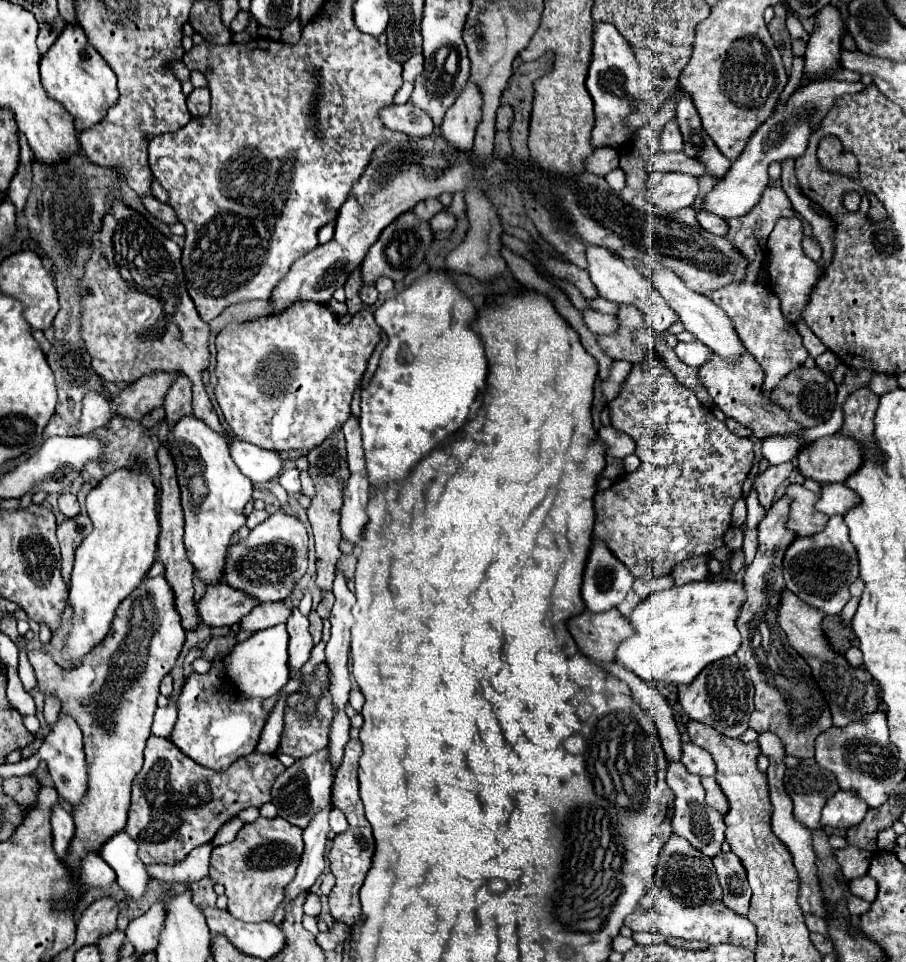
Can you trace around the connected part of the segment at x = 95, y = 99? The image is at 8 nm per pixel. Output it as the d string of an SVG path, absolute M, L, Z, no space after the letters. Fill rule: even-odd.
M68 24L56 44L52 44L52 48L42 56L40 76L48 96L58 100L74 118L76 132L84 132L98 124L120 96L114 70L106 60L102 60L96 48L92 48L86 32L78 24Z

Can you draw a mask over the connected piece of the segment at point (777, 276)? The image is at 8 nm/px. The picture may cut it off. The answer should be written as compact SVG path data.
M780 218L776 222L776 228L772 230L770 238L768 238L768 270L770 270L770 286L776 292L776 296L780 296L782 302L782 312L784 316L794 324L800 314L804 304L808 302L808 296L812 292L812 286L816 284L816 280L820 278L820 266L806 258L804 250L802 250L802 238L804 238L804 230L798 218Z

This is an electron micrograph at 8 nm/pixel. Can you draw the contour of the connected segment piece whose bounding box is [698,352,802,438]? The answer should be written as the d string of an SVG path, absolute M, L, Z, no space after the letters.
M712 352L710 360L698 368L700 382L704 384L704 388L712 396L714 404L726 416L730 416L730 418L738 420L742 426L750 428L756 438L764 438L764 436L770 436L770 434L798 434L802 428L796 422L790 422L786 412L780 406L772 404L766 396L762 396L760 374L764 374L760 364L748 352L744 352L738 358L736 364L734 362L726 362L716 352Z

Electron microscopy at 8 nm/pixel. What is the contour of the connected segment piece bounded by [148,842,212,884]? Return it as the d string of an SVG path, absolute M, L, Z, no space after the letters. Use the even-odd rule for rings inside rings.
M208 842L206 846L202 844L200 848L194 848L194 852L188 854L186 860L182 860L180 864L174 866L148 866L148 874L160 882L182 882L182 884L190 884L190 882L198 882L208 874L208 860L212 854L212 842Z

